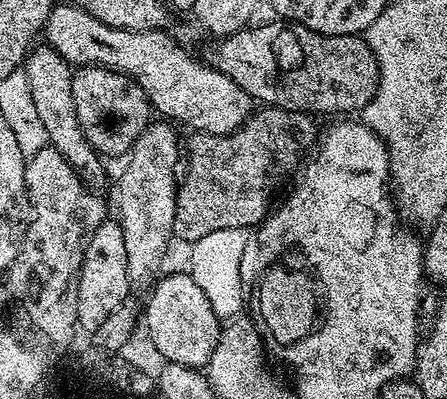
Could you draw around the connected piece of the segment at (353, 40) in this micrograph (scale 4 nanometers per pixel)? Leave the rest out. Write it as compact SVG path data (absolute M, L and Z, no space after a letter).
M275 20L276 22L264 22L261 26L257 24L249 25L247 28L238 31L236 34L230 34L226 38L213 41L213 46L208 46L202 55L203 61L207 65L212 66L218 72L222 72L226 76L230 76L230 80L234 80L234 84L238 84L238 88L242 88L246 93L253 98L257 103L263 104L265 107L277 106L283 110L303 110L306 114L313 116L321 116L320 114L340 114L336 116L352 116L355 112L363 111L364 106L370 104L373 96L376 94L376 89L380 83L380 69L376 63L376 57L371 48L363 37L355 34L347 34L346 36L330 36L329 34L319 34L310 28L306 28L297 22L287 20Z

